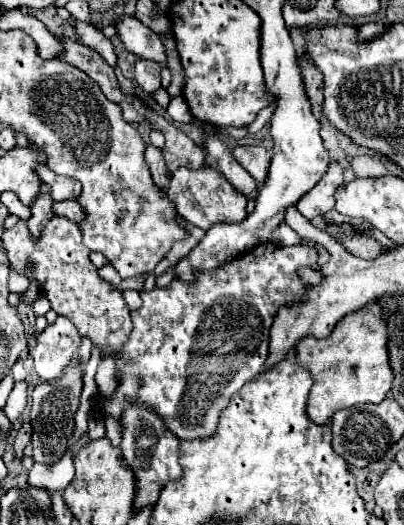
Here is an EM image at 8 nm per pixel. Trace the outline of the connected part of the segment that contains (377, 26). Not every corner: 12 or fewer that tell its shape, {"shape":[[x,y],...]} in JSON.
{"shape":[[382,21],[366,22],[358,27],[360,39],[371,39],[386,28]]}

